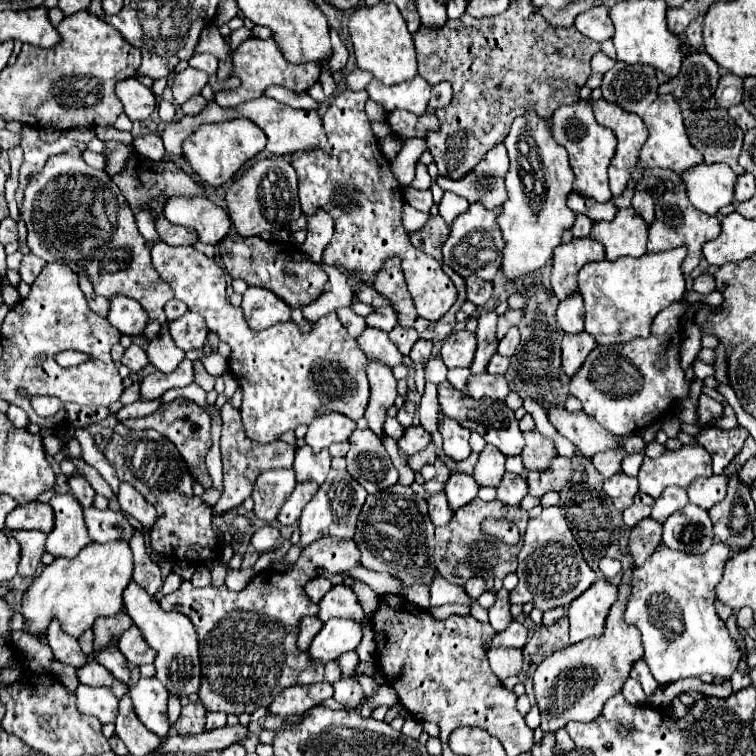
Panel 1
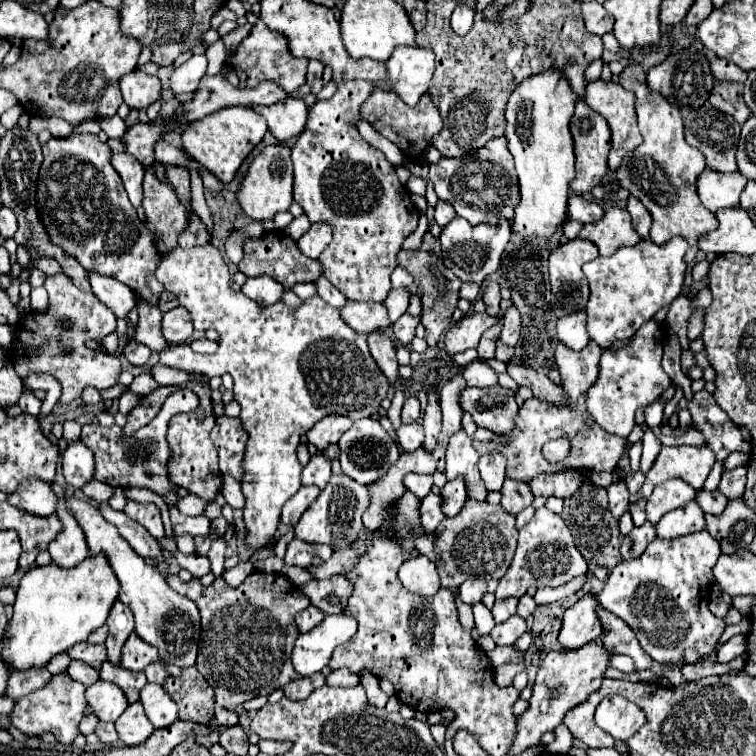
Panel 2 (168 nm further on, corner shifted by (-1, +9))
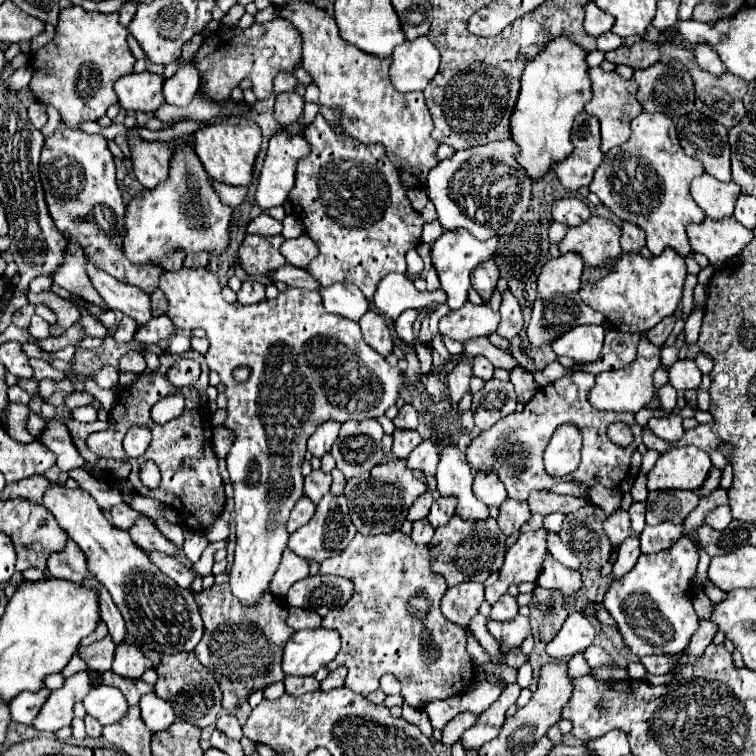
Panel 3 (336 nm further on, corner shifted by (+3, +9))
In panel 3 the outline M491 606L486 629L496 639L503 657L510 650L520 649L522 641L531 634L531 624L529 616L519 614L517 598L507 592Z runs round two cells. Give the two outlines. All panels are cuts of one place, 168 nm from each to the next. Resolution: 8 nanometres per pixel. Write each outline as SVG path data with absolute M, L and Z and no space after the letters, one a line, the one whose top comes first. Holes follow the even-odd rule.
M507 592L491 606L492 609L489 614L489 619L492 619L493 621L510 621L514 619L516 615L519 615L517 598L509 595Z
M516 615L510 621L493 621L488 618L486 629L494 636L500 647L501 657L510 650L520 649L522 641L531 634L529 616Z

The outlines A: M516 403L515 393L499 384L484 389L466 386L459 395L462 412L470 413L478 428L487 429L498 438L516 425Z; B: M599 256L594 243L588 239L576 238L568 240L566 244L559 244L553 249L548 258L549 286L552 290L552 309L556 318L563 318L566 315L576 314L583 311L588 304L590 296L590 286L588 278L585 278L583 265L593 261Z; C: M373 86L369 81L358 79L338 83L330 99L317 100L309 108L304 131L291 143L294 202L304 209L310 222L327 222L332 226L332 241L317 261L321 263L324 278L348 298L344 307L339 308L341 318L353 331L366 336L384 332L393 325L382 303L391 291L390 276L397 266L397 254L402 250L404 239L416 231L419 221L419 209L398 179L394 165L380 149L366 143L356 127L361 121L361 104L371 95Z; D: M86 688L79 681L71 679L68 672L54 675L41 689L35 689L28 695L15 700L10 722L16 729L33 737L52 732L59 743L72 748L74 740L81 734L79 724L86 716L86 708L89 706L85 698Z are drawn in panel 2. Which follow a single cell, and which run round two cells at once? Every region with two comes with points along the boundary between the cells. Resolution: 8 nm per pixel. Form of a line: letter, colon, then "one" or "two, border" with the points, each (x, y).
A: one
B: one
C: two, border (348, 300), (355, 299), (358, 301), (367, 299), (381, 303)
D: one

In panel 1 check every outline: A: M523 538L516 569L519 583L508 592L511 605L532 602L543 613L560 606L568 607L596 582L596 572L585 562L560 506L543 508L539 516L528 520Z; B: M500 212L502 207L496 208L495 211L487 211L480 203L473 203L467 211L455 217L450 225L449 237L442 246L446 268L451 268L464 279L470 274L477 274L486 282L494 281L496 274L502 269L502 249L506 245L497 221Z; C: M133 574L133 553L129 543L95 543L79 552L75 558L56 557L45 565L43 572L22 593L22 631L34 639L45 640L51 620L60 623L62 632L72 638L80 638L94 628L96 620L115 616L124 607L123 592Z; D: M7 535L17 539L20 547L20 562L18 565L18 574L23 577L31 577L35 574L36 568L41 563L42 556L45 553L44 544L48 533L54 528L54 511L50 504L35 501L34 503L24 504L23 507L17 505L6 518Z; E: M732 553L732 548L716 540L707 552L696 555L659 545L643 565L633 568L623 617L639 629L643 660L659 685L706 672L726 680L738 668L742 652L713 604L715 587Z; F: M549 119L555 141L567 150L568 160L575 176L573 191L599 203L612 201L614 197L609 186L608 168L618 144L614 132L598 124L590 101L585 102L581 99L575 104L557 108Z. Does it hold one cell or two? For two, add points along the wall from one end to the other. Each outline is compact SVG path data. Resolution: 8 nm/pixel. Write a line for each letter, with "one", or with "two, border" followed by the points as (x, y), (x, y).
A: one
B: one
C: one
D: two, border (6, 528), (39, 529), (47, 533)
E: one
F: one

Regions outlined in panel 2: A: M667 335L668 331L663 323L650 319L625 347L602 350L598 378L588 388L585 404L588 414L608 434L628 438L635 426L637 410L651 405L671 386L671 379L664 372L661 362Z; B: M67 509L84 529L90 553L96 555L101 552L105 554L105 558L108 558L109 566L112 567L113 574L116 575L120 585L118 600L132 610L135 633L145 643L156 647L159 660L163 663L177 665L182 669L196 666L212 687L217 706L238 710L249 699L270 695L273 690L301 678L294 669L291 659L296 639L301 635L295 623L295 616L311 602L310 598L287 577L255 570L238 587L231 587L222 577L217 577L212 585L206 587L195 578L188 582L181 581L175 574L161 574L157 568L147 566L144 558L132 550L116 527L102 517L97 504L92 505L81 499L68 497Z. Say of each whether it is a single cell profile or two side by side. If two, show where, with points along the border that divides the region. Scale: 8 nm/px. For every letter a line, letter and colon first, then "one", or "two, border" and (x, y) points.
A: one
B: two, border (166, 574), (166, 582), (187, 596), (195, 604), (200, 616), (201, 640), (196, 665)

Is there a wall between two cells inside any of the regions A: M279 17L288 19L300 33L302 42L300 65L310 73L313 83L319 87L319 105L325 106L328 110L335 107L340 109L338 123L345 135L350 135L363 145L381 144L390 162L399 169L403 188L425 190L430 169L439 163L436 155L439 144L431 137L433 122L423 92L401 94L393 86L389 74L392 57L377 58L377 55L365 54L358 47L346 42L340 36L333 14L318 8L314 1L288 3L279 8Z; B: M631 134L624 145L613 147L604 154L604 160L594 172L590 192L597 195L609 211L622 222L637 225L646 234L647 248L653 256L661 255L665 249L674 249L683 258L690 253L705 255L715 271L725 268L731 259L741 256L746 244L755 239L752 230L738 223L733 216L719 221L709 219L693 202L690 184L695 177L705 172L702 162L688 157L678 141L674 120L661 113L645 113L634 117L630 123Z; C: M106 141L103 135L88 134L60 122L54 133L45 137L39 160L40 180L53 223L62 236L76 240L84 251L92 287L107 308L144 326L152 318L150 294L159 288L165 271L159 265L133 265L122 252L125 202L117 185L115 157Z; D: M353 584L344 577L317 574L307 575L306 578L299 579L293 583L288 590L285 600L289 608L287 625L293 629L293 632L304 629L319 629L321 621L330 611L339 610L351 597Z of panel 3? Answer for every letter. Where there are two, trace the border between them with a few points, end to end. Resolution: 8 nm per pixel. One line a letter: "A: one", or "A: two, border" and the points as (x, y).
A: one
B: two, border (706, 217), (699, 222), (692, 222), (686, 227), (686, 236), (691, 252)
C: two, border (85, 258), (119, 281), (138, 286), (149, 295)
D: two, border (288, 607), (308, 608), (315, 611), (322, 618)

